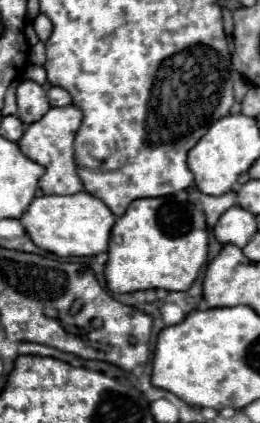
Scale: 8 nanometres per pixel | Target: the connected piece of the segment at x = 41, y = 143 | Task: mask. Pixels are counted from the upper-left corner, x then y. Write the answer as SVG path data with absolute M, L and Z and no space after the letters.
M70 104L64 108L50 108L38 122L26 126L26 132L20 138L18 146L30 160L46 168L46 174L38 180L44 194L76 194L82 190L82 182L76 174L74 148L72 148L74 134L80 128L80 122L82 122L82 112Z

